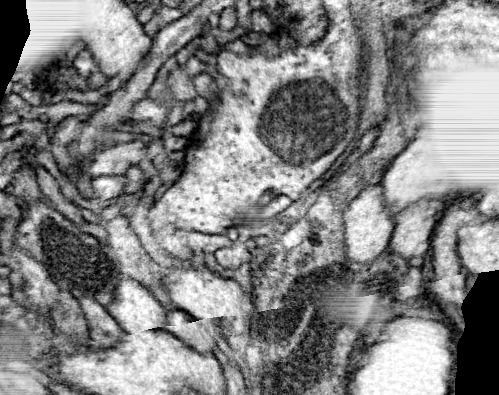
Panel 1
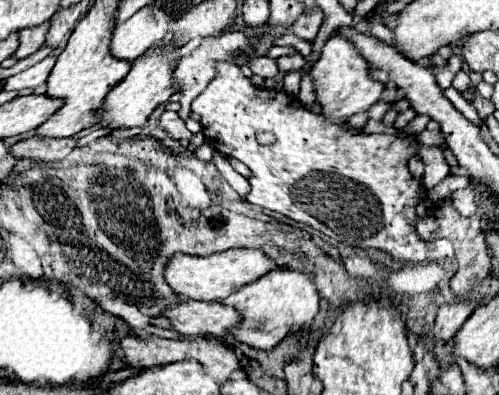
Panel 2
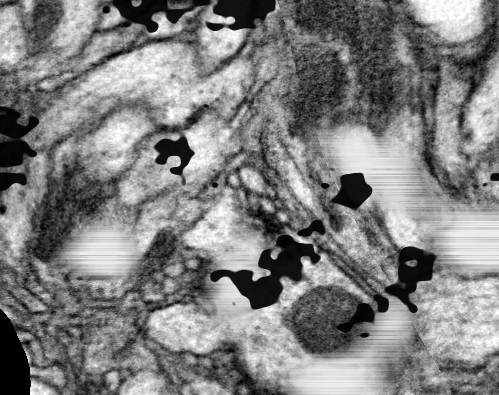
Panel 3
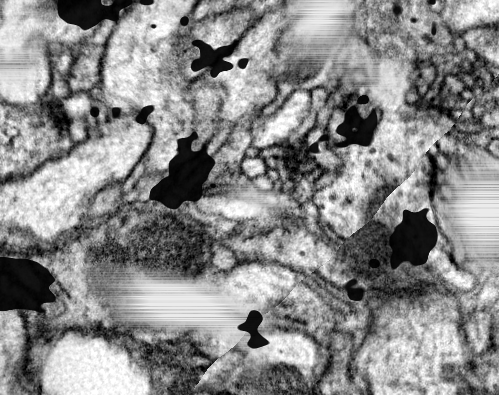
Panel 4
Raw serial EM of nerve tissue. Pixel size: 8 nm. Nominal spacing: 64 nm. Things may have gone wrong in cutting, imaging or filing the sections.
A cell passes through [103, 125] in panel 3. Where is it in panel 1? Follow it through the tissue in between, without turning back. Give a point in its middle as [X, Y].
[138, 310]

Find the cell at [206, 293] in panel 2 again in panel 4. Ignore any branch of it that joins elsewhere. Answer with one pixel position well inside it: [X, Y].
[246, 291]

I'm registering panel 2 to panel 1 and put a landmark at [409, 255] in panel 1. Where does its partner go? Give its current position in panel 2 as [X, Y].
[183, 318]

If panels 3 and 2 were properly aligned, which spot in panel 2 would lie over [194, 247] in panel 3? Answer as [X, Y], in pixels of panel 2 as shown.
[243, 82]

